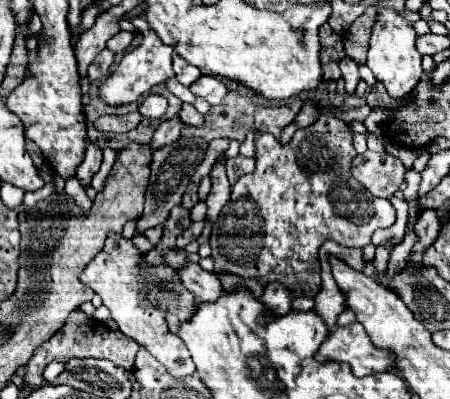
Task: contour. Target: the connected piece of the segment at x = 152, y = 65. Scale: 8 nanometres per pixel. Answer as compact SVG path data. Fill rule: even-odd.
M132 18L132 24L144 36L142 44L136 48L136 52L126 54L126 58L122 58L116 74L110 74L100 84L100 98L102 98L102 102L106 102L108 106L114 106L114 108L120 108L120 106L126 106L130 102L136 102L152 86L156 86L160 82L166 82L168 78L174 76L174 70L172 70L172 54L174 54L174 50L170 46L162 44L158 34L146 24L144 18Z

